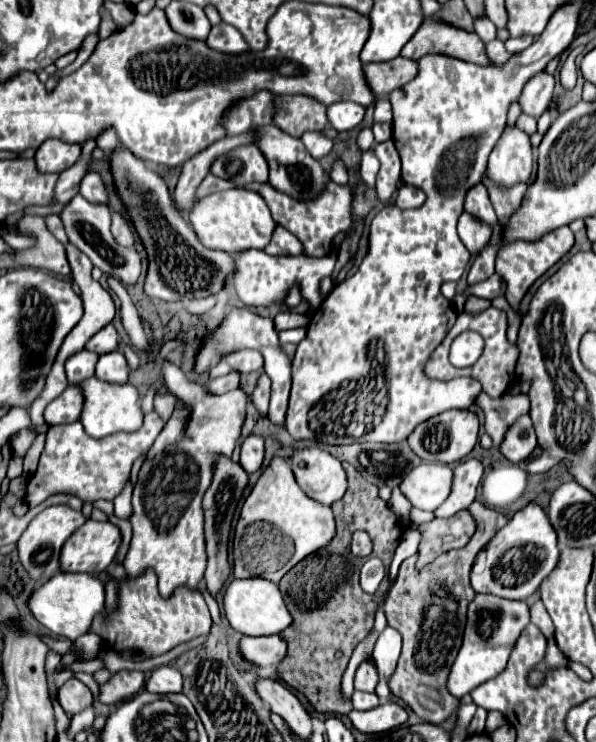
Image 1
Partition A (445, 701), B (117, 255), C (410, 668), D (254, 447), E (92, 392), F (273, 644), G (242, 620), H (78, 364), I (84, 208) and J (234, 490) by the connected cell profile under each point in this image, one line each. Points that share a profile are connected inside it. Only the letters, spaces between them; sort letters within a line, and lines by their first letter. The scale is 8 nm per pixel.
A C
B I
D
E
F
G
H
J

